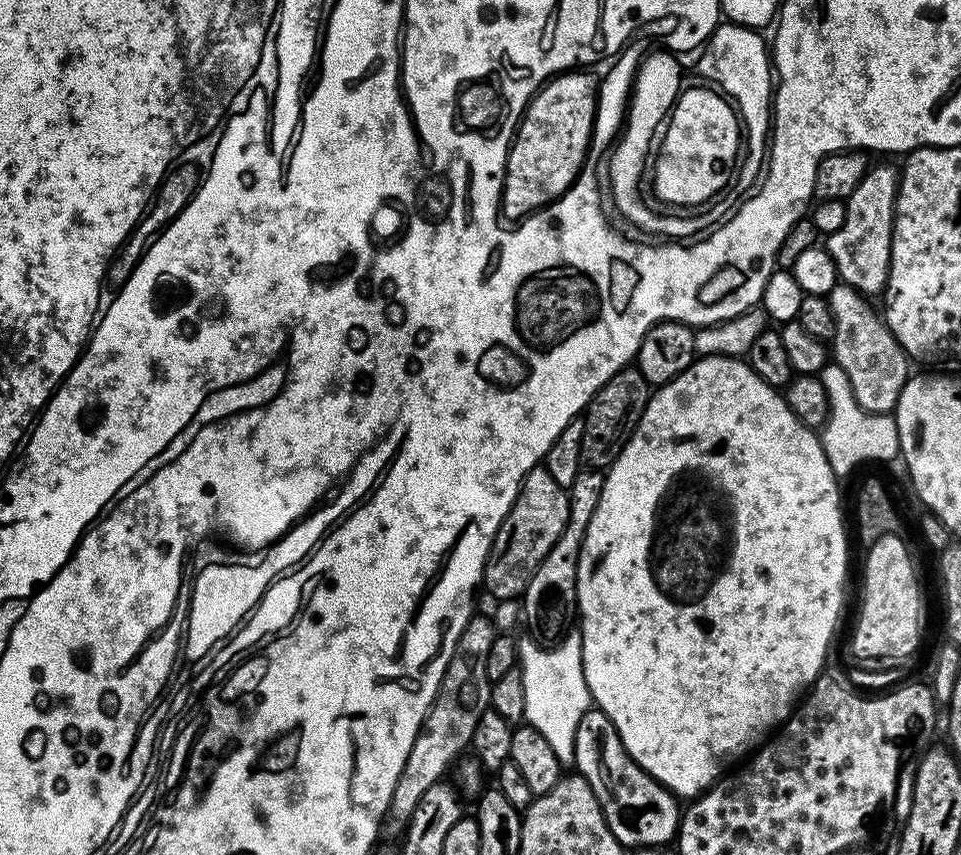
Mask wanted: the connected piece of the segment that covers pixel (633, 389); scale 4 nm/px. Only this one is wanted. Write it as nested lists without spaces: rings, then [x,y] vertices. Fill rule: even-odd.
[[[625,366],[610,377],[599,388],[592,401],[588,403],[583,413],[584,433],[582,434],[582,446],[580,447],[580,459],[589,468],[607,470],[618,458],[620,449],[632,435],[636,424],[642,418],[642,414],[648,405],[650,385],[646,378],[634,366]]]

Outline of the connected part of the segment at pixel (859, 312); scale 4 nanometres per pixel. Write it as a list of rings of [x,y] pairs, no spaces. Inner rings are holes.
[[[837,282],[835,286],[828,291],[828,305],[830,314],[834,314],[834,334],[830,341],[830,347],[834,355],[835,363],[841,365],[853,386],[854,398],[857,404],[864,412],[879,412],[881,414],[895,413],[896,403],[904,389],[904,383],[908,381],[910,375],[910,357],[905,352],[898,341],[894,338],[887,326],[883,326],[882,316],[879,311],[871,308],[869,301],[854,286],[843,282]]]

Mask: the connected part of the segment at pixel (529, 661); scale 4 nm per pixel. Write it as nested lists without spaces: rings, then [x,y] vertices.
[[[569,631],[563,640],[551,646],[541,646],[531,638],[521,639],[518,644],[518,676],[525,684],[523,719],[532,724],[546,742],[550,742],[561,766],[575,765],[574,738],[578,722],[582,722],[582,716],[593,707],[584,677],[579,631]]]

